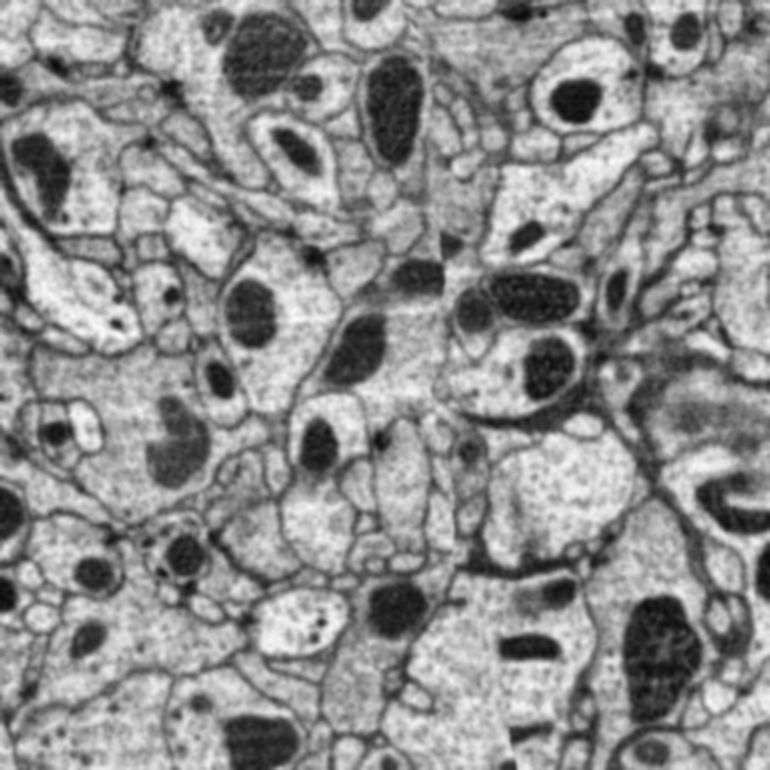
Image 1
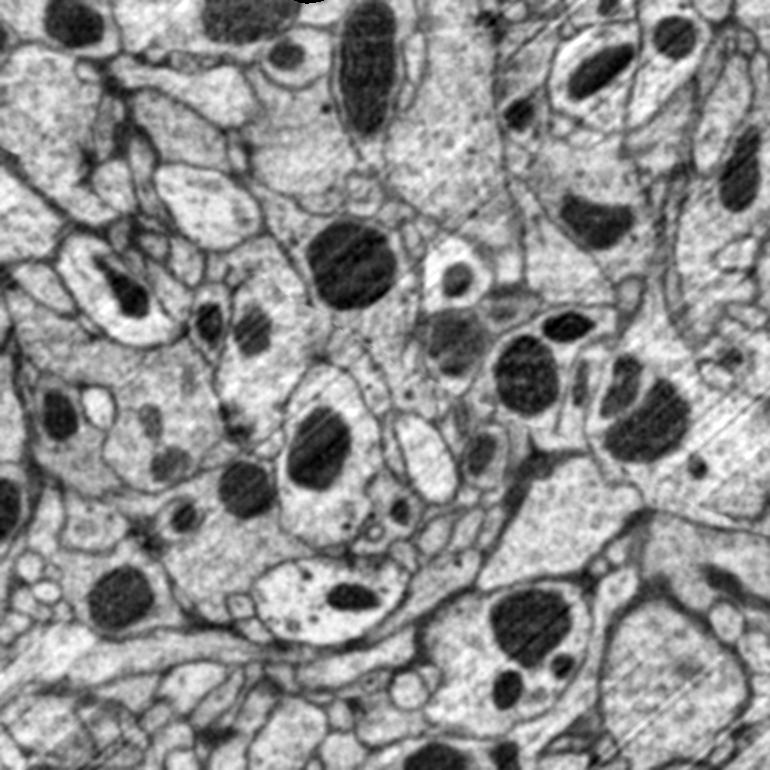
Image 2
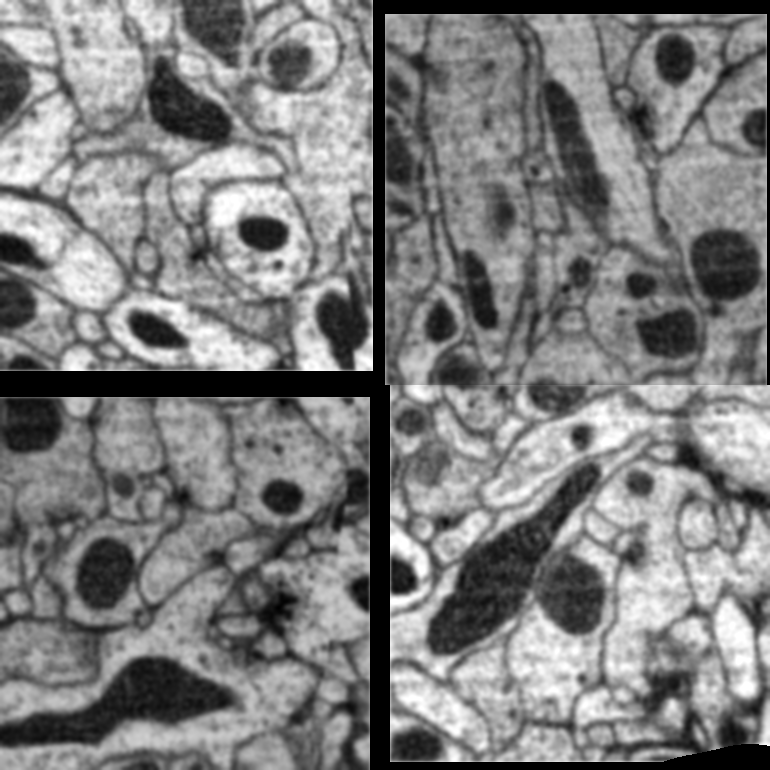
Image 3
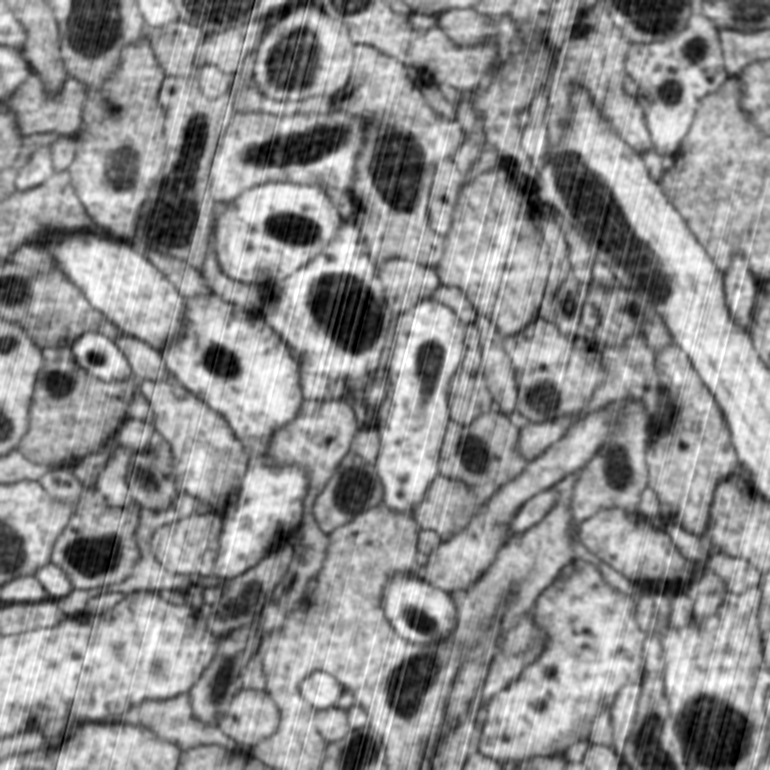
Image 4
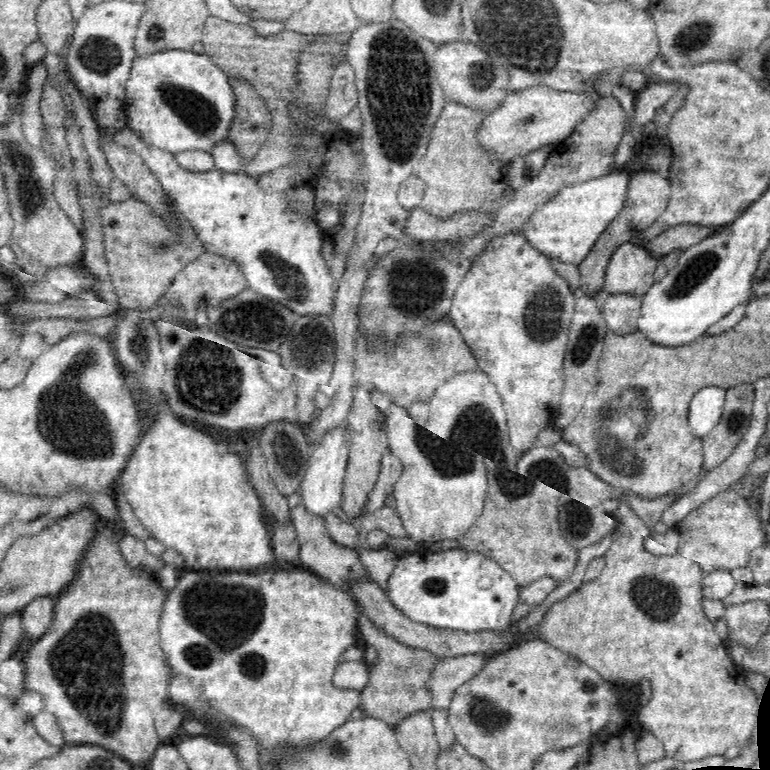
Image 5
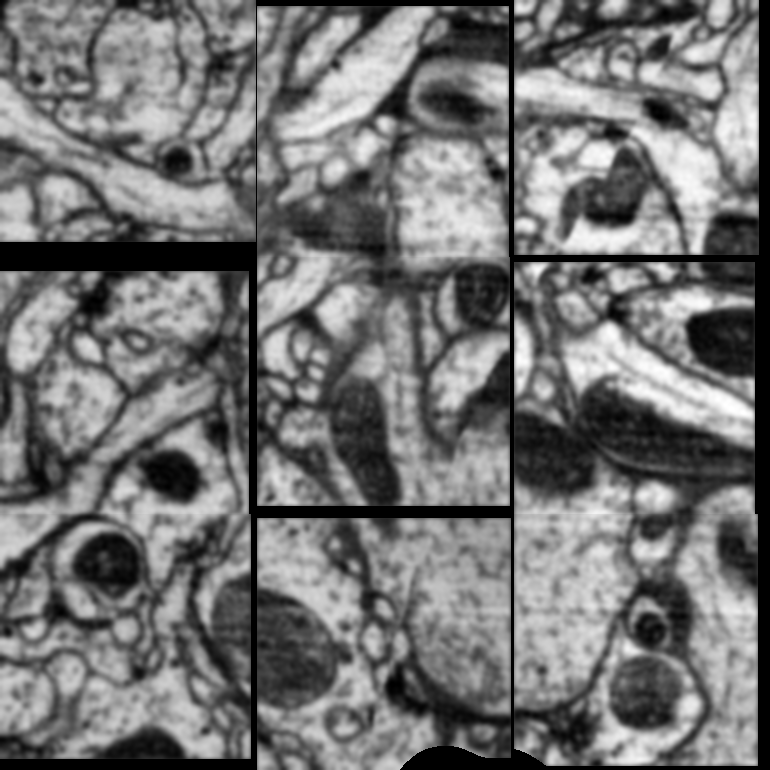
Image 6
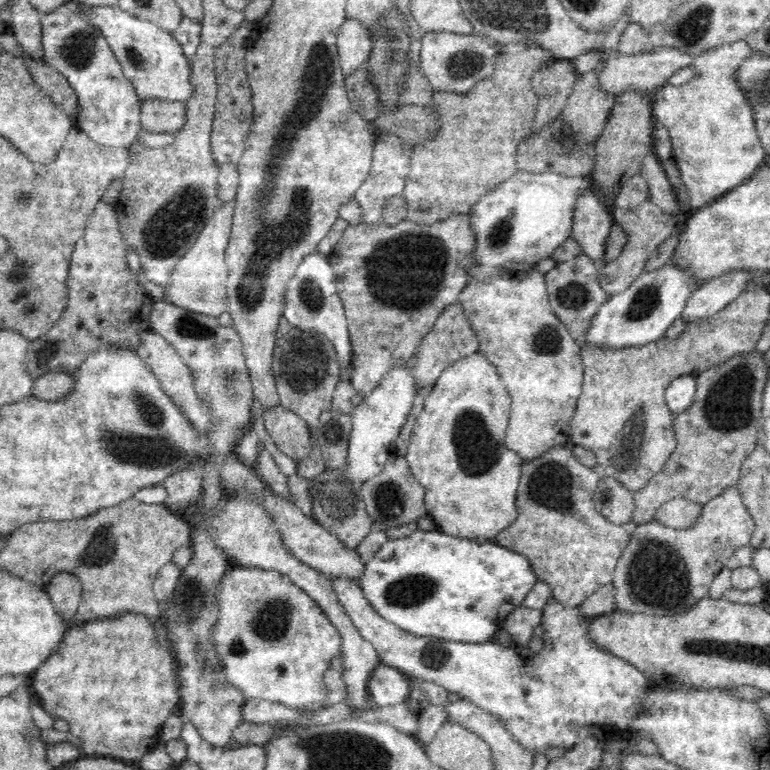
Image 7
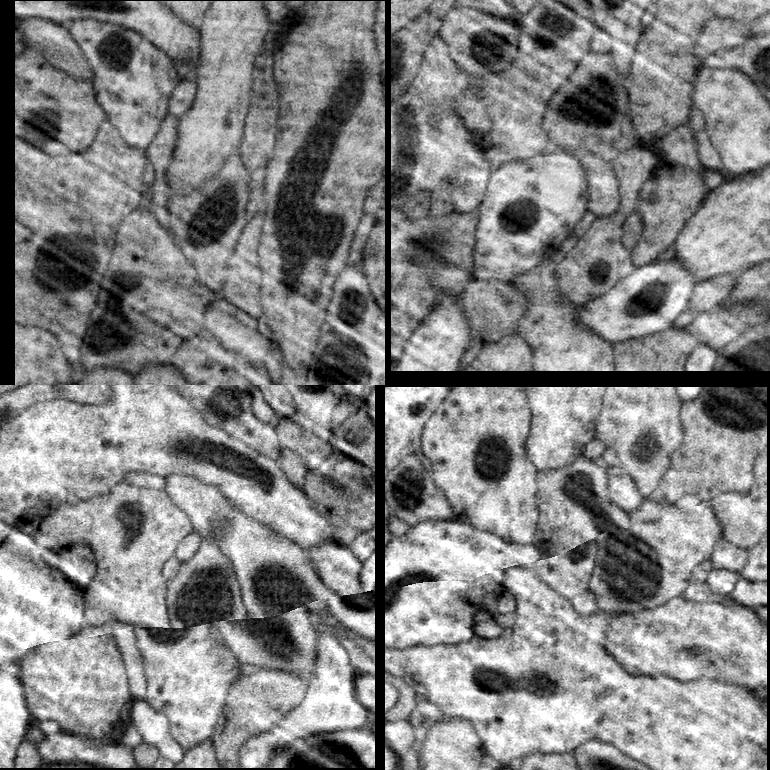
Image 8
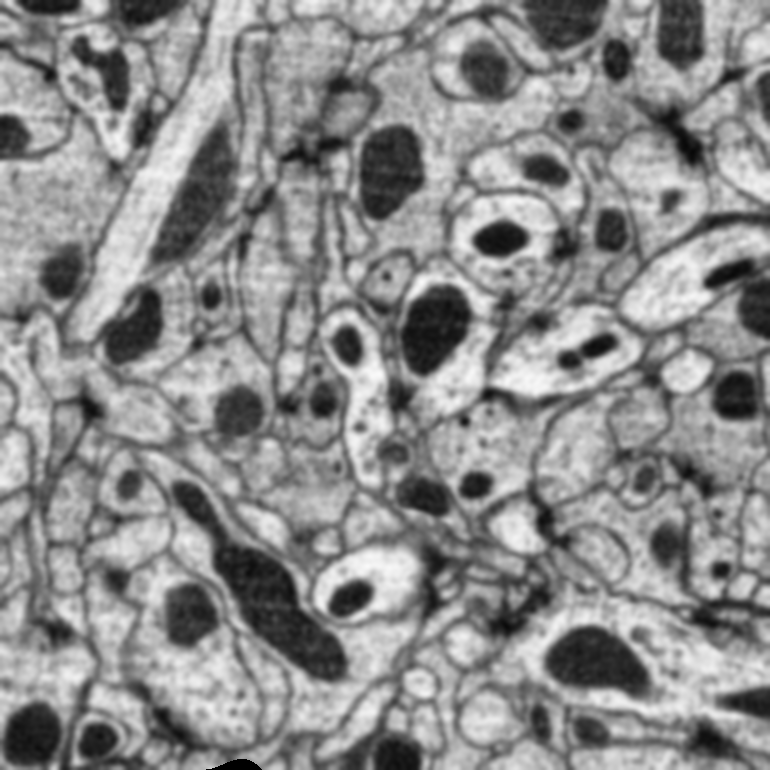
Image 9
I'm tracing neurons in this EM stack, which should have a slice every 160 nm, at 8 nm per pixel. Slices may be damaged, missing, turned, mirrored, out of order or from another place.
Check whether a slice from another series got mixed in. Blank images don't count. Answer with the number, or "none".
6

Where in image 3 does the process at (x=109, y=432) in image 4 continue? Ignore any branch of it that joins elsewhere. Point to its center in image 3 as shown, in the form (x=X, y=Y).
(x=49, y=457)

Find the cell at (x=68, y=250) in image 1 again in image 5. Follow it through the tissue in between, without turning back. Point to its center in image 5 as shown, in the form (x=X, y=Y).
(x=680, y=238)

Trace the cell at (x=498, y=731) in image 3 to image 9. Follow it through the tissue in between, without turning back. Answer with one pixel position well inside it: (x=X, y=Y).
(x=272, y=683)

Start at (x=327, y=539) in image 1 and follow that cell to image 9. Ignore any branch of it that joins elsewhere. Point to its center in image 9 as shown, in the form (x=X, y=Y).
(x=484, y=455)

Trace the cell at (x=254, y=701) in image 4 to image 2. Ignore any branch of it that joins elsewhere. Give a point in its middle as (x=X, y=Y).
(x=342, y=753)

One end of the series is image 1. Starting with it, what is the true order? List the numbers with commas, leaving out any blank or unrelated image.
1, 5, 2, 7, 8, 3, 9, 4

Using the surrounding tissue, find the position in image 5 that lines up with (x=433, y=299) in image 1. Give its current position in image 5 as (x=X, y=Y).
(x=355, y=289)

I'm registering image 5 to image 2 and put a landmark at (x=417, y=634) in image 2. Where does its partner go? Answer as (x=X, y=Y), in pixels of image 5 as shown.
(x=351, y=619)

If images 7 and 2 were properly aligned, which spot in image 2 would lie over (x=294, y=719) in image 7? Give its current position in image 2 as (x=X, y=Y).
(x=491, y=727)

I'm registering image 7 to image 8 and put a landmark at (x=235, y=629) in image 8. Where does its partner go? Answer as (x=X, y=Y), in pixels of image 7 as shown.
(x=263, y=628)

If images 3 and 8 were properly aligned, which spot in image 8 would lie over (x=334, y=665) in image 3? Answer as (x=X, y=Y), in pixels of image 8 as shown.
(x=398, y=674)

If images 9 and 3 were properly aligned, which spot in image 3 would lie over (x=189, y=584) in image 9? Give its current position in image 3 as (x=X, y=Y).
(x=569, y=569)

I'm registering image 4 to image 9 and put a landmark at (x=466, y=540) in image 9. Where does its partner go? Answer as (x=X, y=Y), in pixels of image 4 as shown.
(x=287, y=548)

